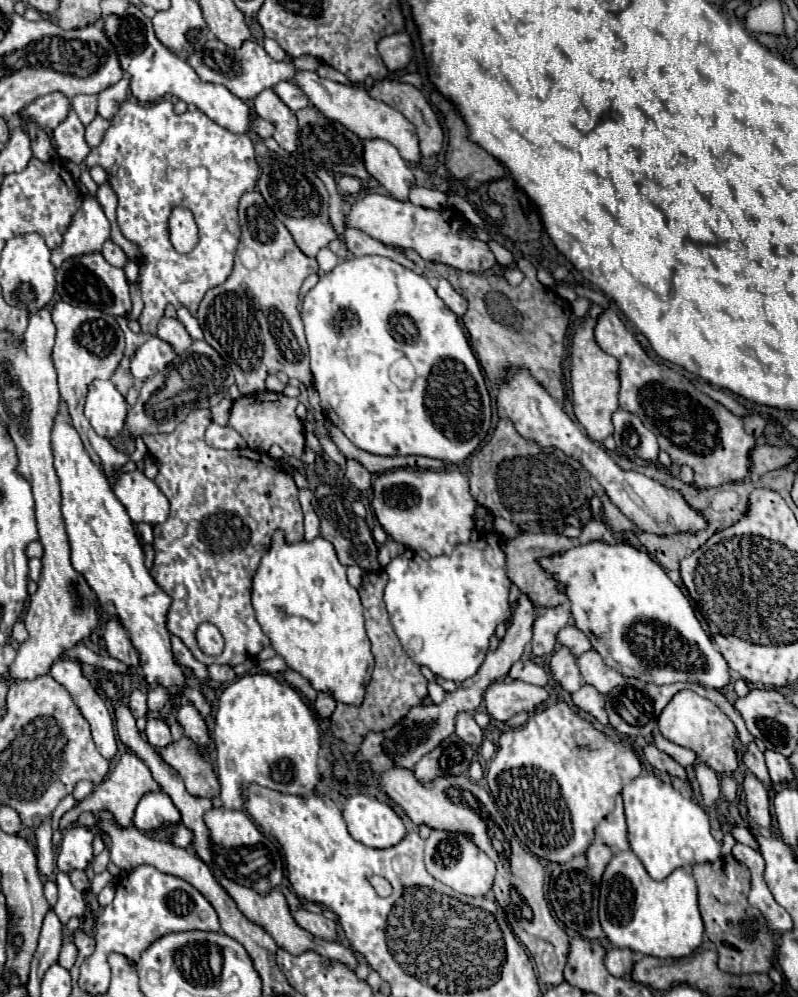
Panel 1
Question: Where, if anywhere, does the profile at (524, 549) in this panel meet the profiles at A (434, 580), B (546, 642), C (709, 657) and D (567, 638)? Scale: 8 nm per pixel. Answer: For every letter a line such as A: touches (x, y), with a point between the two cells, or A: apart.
A: touches (505, 563)
B: touches (556, 605)
C: touches (557, 555)
D: apart

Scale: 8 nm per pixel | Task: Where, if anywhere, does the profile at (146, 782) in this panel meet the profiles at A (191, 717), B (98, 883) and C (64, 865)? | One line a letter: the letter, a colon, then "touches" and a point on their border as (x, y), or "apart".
A: apart
B: apart
C: touches (62, 836)

